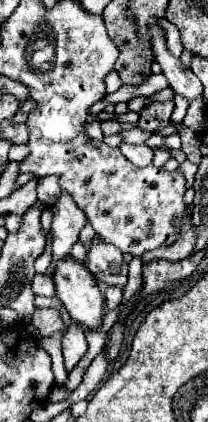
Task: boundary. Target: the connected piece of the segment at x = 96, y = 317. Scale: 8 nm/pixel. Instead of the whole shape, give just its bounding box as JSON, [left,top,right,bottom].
[53,256,105,330]

